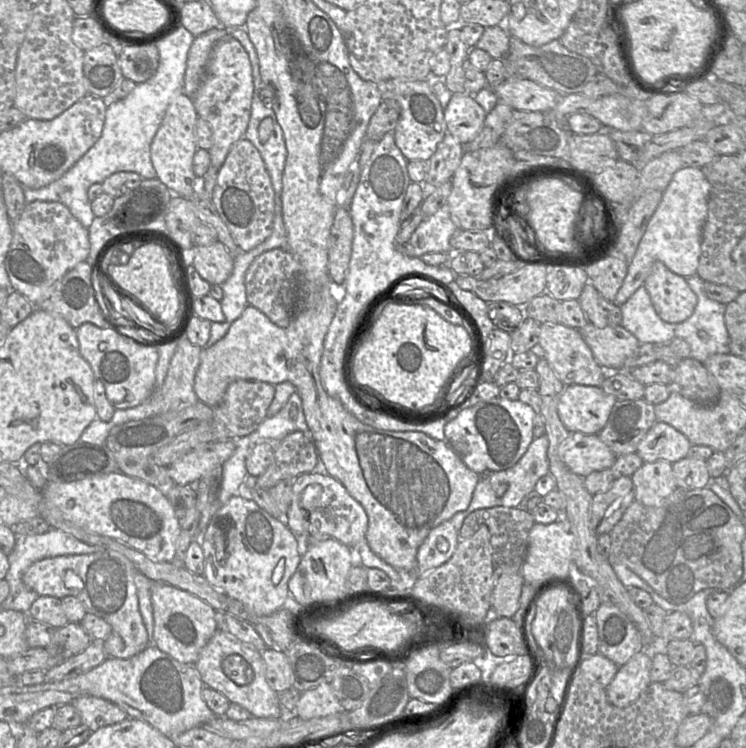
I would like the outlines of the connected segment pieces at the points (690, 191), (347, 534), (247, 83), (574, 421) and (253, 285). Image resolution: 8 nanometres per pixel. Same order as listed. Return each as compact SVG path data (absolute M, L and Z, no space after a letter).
M682 167L673 175L663 191L662 199L647 225L634 257L628 262L627 275L614 304L621 306L644 284L656 261L662 262L672 272L685 278L697 274L709 197L710 183L699 167Z
M306 473L293 481L292 499L284 516L287 527L298 537L310 537L310 543L333 538L351 547L363 541L368 528L368 516L345 487L330 475Z
M234 37L222 39L214 46L193 97L198 117L204 119L212 130L213 144L209 149L211 167L220 168L232 146L244 137L251 116L253 94L252 67L247 52Z
M569 385L559 397L557 411L570 433L598 435L616 401L600 386Z
M272 249L264 252L252 262L246 273L247 302L266 315L272 323L281 328L285 328L292 320L297 297L304 294L304 286L299 280L301 280L301 265L292 253L281 249Z

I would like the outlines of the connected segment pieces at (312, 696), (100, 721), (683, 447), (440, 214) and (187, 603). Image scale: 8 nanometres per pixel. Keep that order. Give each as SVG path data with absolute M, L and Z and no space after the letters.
M322 683L312 689L302 692L294 713L289 714L295 714L304 720L309 720L312 718L320 718L332 715L340 711L342 711L342 706L336 696L333 694L330 684Z
M94 696L79 697L71 704L80 713L82 724L92 732L128 718L127 713L119 706Z
M656 421L638 443L636 453L644 463L665 460L677 462L688 455L692 443L670 424Z
M443 206L434 215L425 218L411 235L409 242L413 247L413 257L451 252L450 240L457 230L448 206Z
M152 582L153 644L181 664L194 665L202 649L218 630L215 610L198 597L172 585Z

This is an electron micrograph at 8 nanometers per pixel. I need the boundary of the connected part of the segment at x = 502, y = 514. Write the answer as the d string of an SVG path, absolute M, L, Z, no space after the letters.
M496 506L478 509L470 513L463 521L460 529L460 539L471 537L481 525L486 525L490 534L492 560L495 567L505 571L520 572L528 550L528 536L535 524L532 514L520 508Z

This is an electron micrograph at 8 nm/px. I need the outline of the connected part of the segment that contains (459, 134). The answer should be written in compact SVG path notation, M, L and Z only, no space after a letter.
M452 94L444 109L447 132L462 145L471 142L481 131L486 113L476 102L474 95Z

